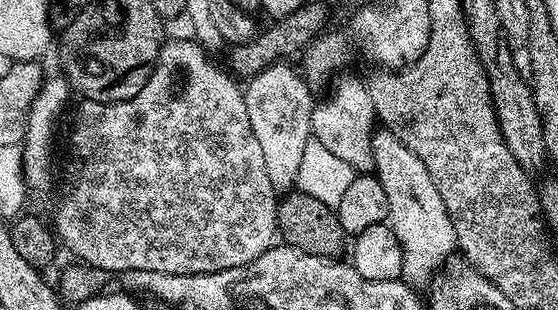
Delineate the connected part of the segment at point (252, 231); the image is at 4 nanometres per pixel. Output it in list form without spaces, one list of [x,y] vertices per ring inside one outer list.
[[[166,40],[161,46],[157,66],[151,79],[135,95],[126,101],[86,101],[80,102],[73,130],[69,133],[69,162],[61,173],[61,198],[57,201],[56,234],[60,242],[74,253],[78,262],[90,265],[110,275],[120,275],[132,269],[154,268],[162,263],[167,269],[182,273],[230,272],[229,269],[242,269],[260,260],[262,254],[273,247],[279,230],[277,227],[277,206],[279,195],[269,179],[258,140],[251,131],[249,105],[245,101],[242,86],[236,85],[228,72],[221,73],[217,65],[209,62],[209,57],[196,45],[196,40]]]

